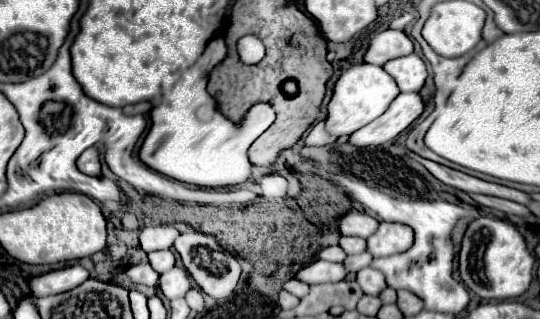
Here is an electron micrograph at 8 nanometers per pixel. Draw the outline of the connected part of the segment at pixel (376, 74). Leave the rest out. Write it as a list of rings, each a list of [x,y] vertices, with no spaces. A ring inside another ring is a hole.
[[[352,65],[346,69],[332,91],[330,103],[328,103],[328,113],[326,113],[326,131],[334,137],[342,135],[352,135],[360,127],[372,123],[376,117],[380,117],[388,105],[394,101],[394,97],[400,93],[398,85],[394,85],[394,79],[378,65]]]

